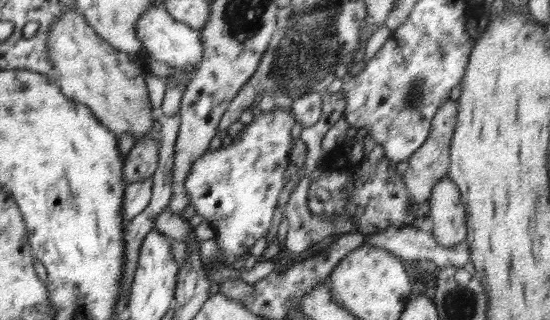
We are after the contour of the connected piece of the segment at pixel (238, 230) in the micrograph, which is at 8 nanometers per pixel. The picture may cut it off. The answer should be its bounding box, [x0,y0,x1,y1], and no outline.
[183,105,296,269]

